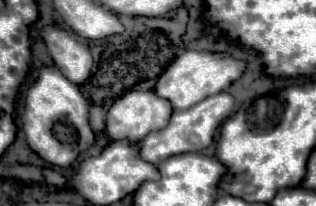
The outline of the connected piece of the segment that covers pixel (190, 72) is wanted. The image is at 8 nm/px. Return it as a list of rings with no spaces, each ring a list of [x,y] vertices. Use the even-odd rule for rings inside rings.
[[[185,51],[181,57],[177,57],[167,71],[159,77],[155,85],[155,93],[171,103],[175,111],[185,111],[203,101],[205,97],[217,95],[225,91],[233,81],[241,77],[245,69],[243,61],[231,59],[229,55],[217,55],[217,53],[203,53],[203,51]]]

